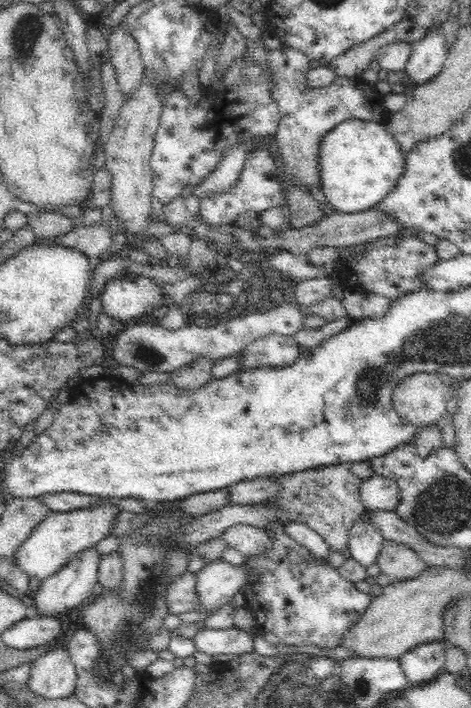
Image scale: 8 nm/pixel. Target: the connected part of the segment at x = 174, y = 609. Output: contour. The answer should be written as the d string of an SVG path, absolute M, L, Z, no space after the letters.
M186 572L184 576L176 578L168 586L168 610L172 614L184 614L184 612L198 612L200 599L196 591L196 574Z

